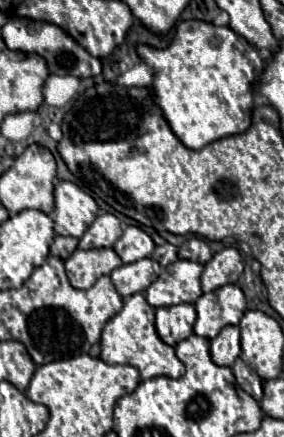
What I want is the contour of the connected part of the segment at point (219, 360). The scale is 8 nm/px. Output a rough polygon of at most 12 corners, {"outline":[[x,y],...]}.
{"outline":[[225,326],[211,340],[217,366],[231,366],[239,354],[239,328]]}

